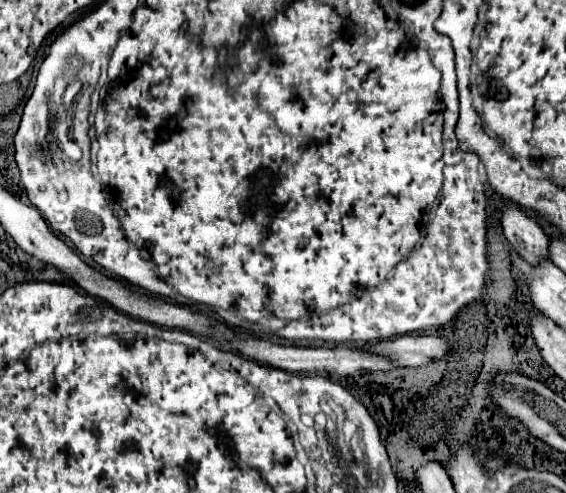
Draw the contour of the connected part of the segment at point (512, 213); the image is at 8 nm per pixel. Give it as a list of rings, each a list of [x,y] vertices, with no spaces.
[[[510,206],[502,214],[502,228],[504,236],[512,244],[512,248],[532,266],[538,266],[542,260],[548,258],[548,244],[544,230],[538,226],[534,218],[522,212],[516,206]]]

